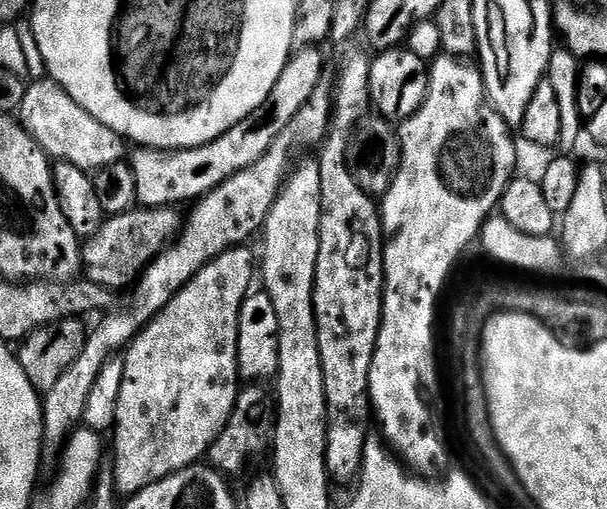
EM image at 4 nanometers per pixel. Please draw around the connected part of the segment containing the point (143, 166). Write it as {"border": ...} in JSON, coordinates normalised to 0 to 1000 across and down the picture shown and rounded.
{"border":[[[504,90],[486,100],[468,130],[461,153],[455,153],[455,169],[448,169],[448,185],[409,232],[402,232],[382,255],[362,263],[349,279],[328,291],[237,291],[213,308],[211,320],[224,342],[224,381],[227,401],[236,409],[270,409],[300,405],[305,393],[325,397],[344,381],[351,369],[362,365],[376,350],[382,350],[395,334],[428,318],[435,303],[461,271],[461,263],[494,224],[494,208],[514,193],[514,177],[534,155],[530,141],[530,110],[526,96]]]}

